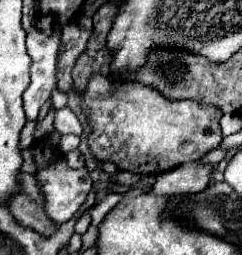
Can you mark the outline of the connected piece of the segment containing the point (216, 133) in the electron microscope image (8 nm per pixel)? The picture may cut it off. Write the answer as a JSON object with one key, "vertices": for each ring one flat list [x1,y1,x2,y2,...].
{"vertices":[[92,74,82,92,82,110,92,128,88,150,100,162,112,162,118,170,160,174,184,162,200,160,222,142,222,110,198,100,168,100,140,82,118,82]]}

